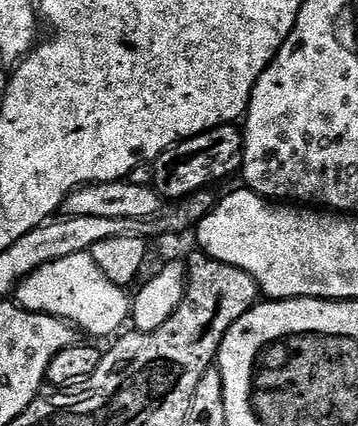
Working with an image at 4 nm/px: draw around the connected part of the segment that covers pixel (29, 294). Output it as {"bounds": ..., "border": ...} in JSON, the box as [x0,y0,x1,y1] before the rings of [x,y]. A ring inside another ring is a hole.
{"bounds":[16,252,132,339],"border":[[[88,252],[64,256],[64,260],[52,260],[52,264],[36,268],[18,285],[16,302],[25,310],[63,318],[81,333],[83,330],[91,334],[86,335],[91,339],[106,338],[114,333],[117,335],[132,314],[131,295],[123,287],[112,284],[112,280],[108,280],[108,276],[96,268],[96,260],[92,260]]]}

